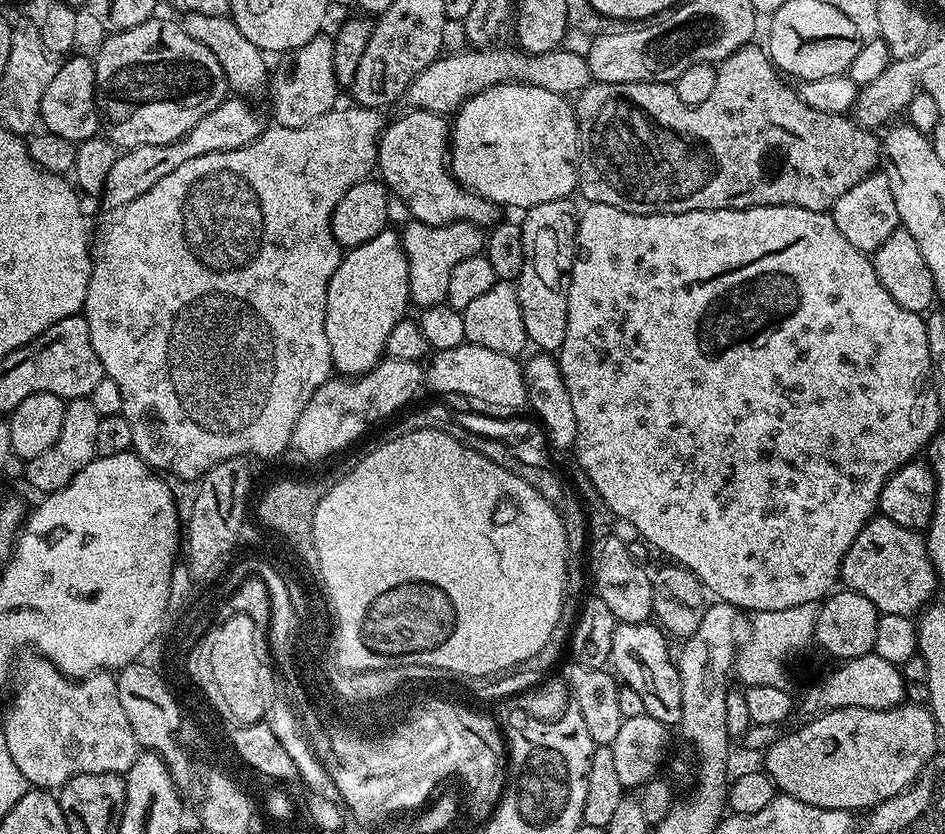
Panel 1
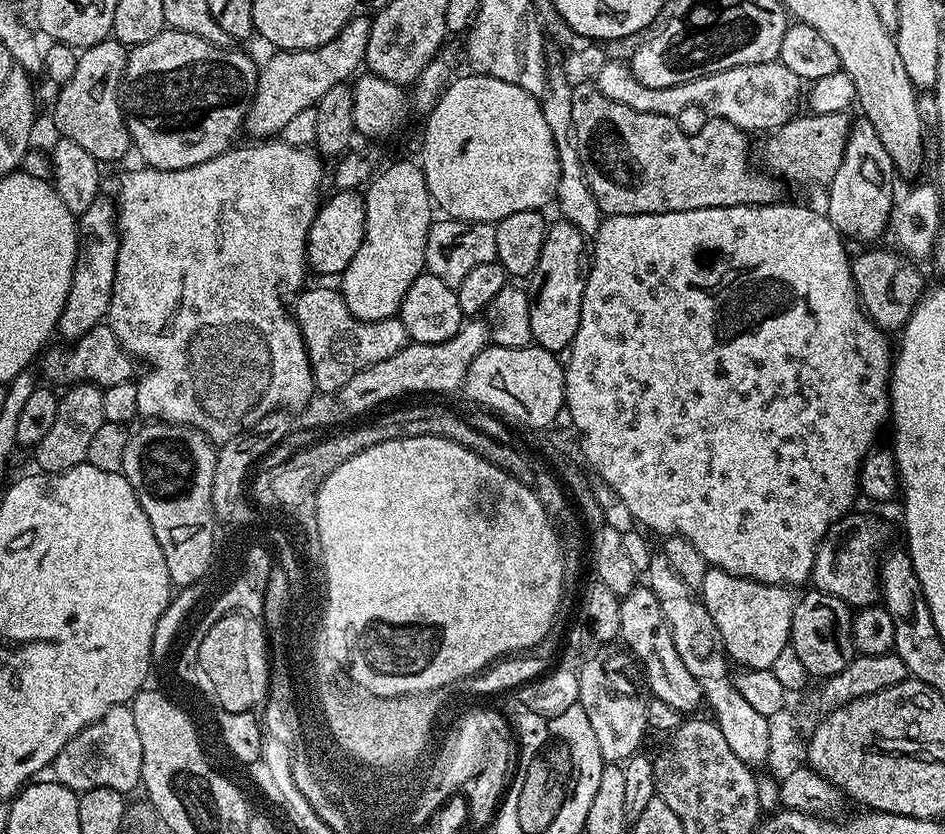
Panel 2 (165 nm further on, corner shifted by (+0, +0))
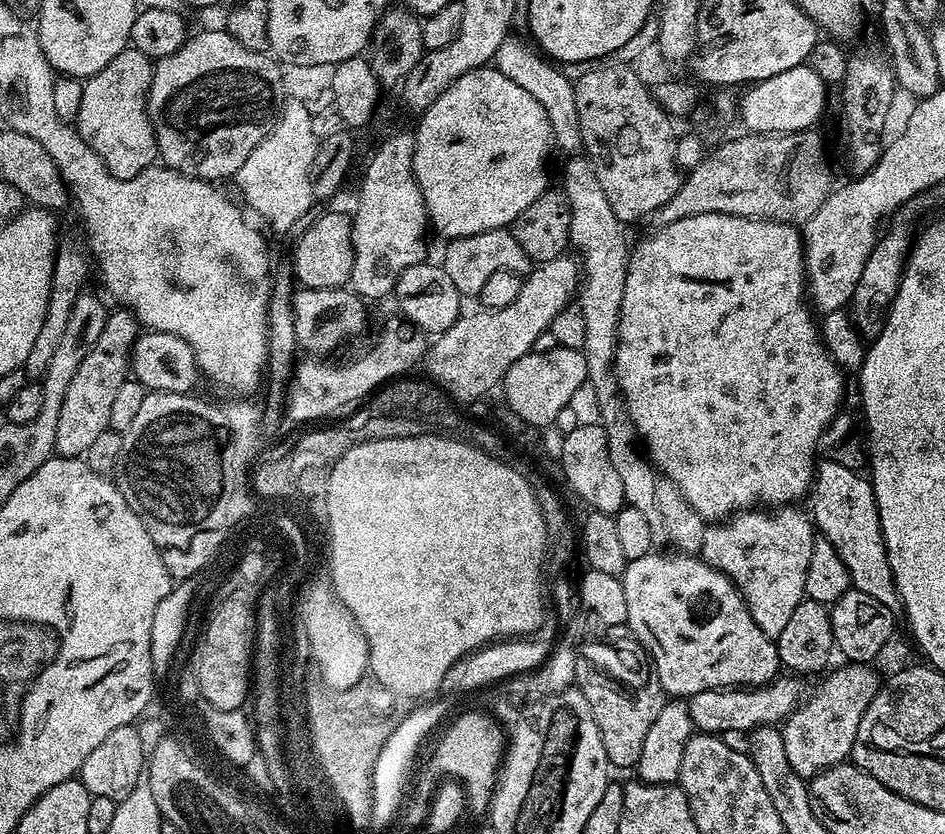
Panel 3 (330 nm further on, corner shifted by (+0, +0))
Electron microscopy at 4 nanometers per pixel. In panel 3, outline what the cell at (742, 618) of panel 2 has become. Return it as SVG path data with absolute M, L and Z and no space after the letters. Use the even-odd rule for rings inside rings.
M776 506L771 510L741 510L726 520L709 523L706 538L702 538L699 555L712 568L724 572L736 583L740 596L748 604L758 630L770 637L782 634L794 606L805 599L806 566L810 566L810 550L814 539L814 525L809 513L800 506Z

